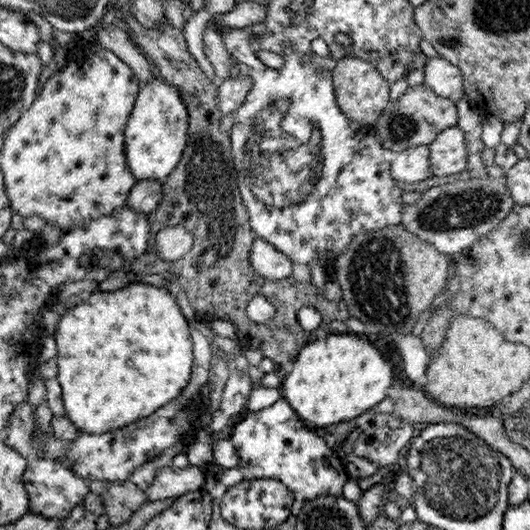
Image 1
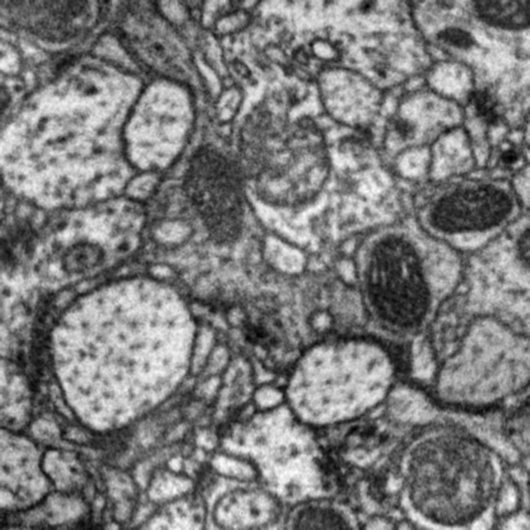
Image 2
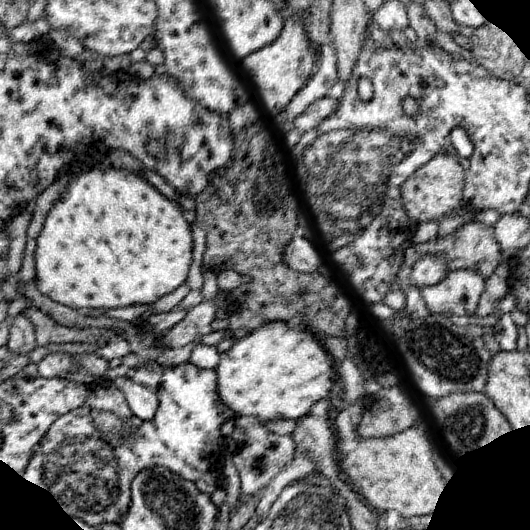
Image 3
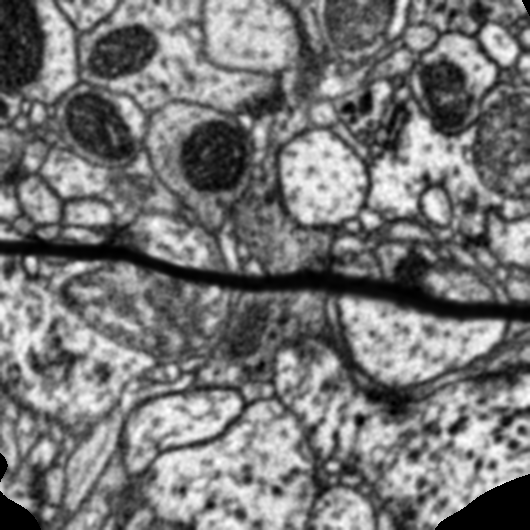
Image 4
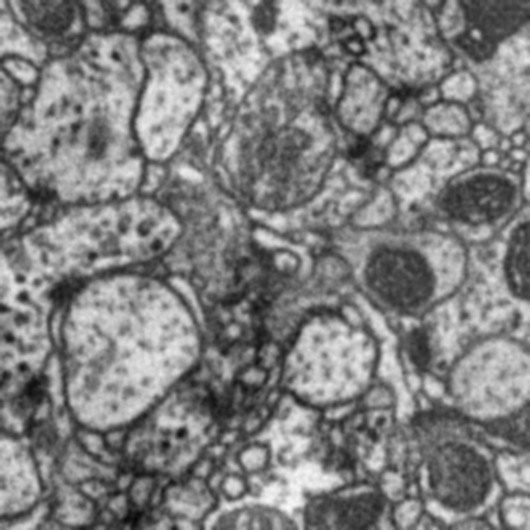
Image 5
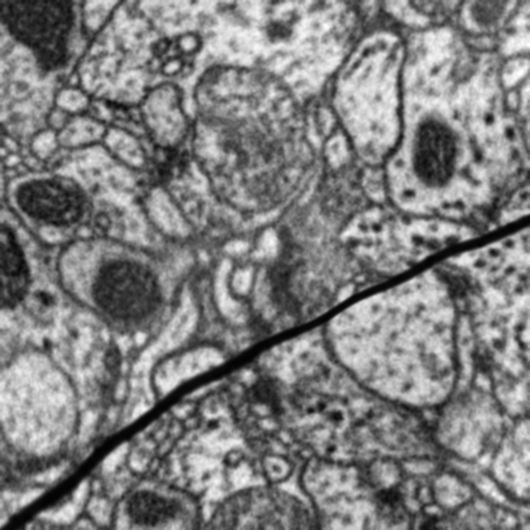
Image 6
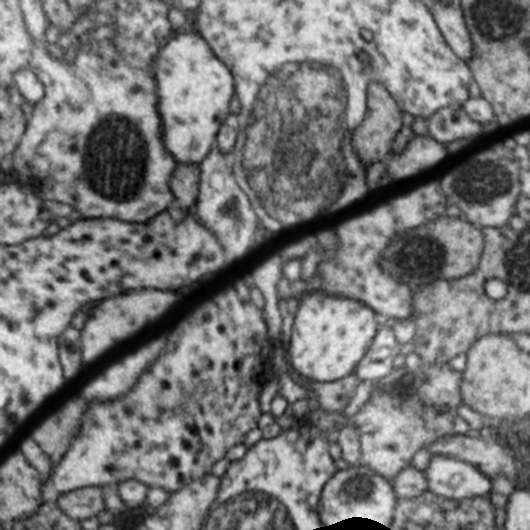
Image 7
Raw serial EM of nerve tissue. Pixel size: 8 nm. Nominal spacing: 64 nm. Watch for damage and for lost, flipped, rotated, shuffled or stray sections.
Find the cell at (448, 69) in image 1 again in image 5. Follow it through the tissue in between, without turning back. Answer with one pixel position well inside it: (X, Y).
(460, 87)

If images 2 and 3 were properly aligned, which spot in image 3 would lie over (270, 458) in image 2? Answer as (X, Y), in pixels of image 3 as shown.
(167, 410)

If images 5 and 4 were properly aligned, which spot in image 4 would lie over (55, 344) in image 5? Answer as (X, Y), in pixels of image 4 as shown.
(439, 383)

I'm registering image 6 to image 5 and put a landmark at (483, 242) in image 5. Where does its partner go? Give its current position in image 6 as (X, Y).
(49, 245)

